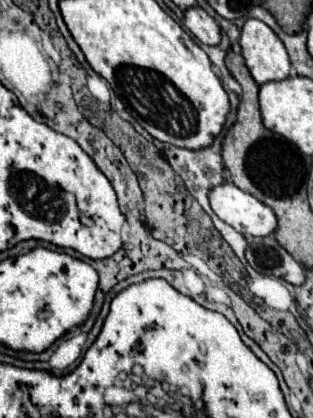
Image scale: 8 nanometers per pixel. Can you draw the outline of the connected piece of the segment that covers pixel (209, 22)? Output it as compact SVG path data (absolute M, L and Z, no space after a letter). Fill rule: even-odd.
M200 6L186 10L184 24L202 44L216 46L222 40L222 30L220 30L218 22L212 16L208 16Z

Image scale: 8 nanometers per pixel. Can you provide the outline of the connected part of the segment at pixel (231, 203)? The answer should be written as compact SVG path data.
M224 182L210 192L212 210L234 230L244 236L272 236L278 228L276 214L272 208L262 204L252 194L246 194L232 182Z

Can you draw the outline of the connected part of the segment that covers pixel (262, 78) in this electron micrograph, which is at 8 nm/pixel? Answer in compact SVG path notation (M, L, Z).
M248 18L240 36L246 66L258 84L284 80L290 76L292 64L282 40L260 20Z

